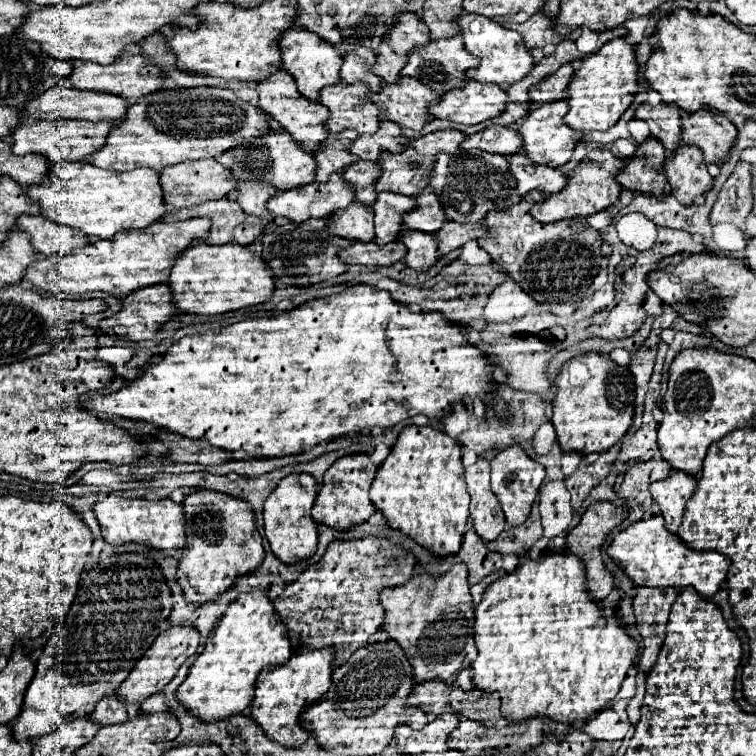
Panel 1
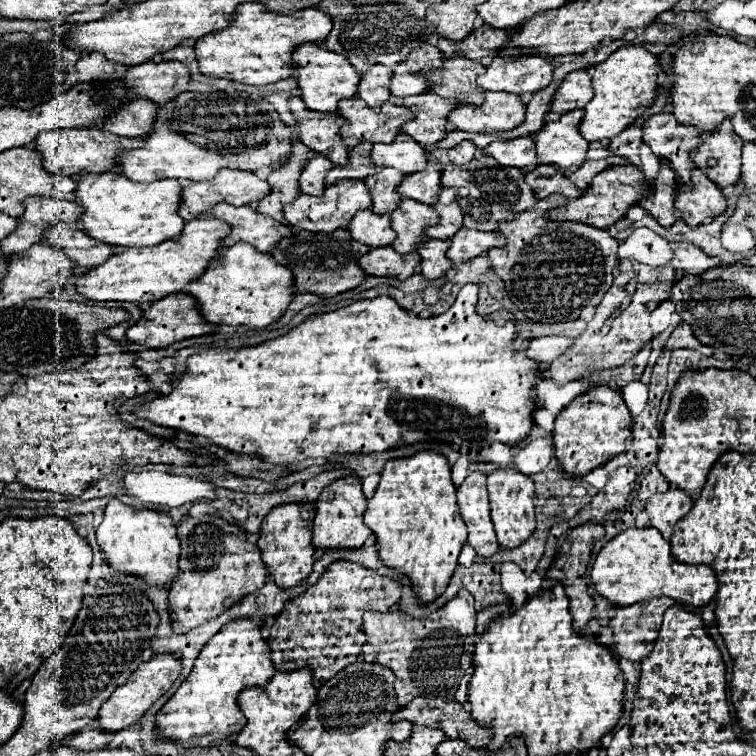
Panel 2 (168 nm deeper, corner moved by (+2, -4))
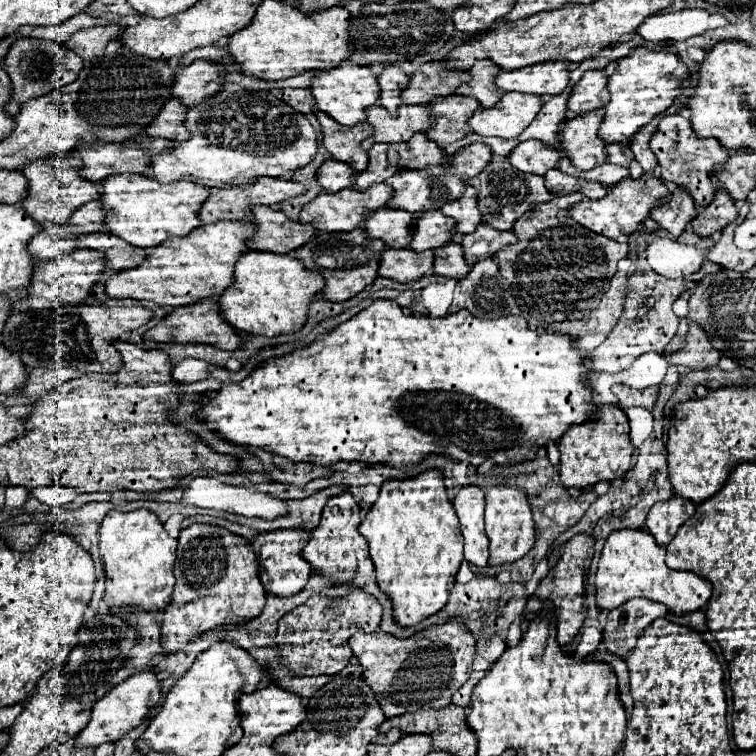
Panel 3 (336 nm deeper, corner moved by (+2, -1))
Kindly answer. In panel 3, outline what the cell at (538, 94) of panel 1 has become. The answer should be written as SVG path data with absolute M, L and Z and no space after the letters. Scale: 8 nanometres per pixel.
M586 71L584 77L574 85L568 111L572 115L582 115L586 111L594 111L606 105L606 99L610 99L606 91L606 75L604 71Z

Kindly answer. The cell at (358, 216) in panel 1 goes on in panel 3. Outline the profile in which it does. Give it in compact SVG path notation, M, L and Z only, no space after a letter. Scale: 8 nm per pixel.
M384 207L372 213L364 225L372 239L380 239L392 249L406 249L414 231L414 215L402 209Z

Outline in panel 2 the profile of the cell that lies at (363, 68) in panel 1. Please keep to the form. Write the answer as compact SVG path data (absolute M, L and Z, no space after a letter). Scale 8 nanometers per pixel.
M382 64L370 66L370 70L358 82L358 96L374 110L380 110L380 106L390 98L390 90L388 90L390 76L392 70L388 66Z

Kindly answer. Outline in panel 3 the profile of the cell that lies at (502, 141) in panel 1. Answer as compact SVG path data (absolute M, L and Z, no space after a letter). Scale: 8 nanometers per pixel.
M524 141L510 153L510 163L522 171L522 173L534 173L534 175L546 175L546 171L556 169L560 161L560 151L554 147L548 147L540 141Z

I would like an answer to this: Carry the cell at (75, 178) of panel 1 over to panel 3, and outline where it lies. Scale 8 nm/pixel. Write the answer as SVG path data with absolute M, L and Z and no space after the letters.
M122 173L110 175L102 181L104 195L102 205L106 207L108 219L106 227L110 233L128 241L134 247L156 247L170 237L186 237L190 231L200 227L198 211L202 203L210 197L210 189L192 181L176 181L176 183L158 183L156 179L138 175L138 173Z

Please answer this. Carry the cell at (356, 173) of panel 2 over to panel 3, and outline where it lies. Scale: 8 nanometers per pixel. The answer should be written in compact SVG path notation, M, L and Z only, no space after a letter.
M376 143L370 151L370 163L368 169L362 173L356 173L356 189L366 191L366 187L374 183L384 183L390 175L400 171L400 167L394 167L394 163L388 161L388 145L386 143Z

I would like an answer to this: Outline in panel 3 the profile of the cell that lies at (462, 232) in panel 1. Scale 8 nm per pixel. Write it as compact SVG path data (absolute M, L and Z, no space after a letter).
M480 225L474 233L464 235L462 247L464 247L464 257L470 265L478 263L480 259L494 257L500 249L506 245L514 245L518 239L512 231L498 231L488 225Z

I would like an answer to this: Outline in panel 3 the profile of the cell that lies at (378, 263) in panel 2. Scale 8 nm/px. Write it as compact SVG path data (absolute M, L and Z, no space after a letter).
M386 249L378 267L380 277L412 283L428 275L434 267L434 251L416 253L410 249Z

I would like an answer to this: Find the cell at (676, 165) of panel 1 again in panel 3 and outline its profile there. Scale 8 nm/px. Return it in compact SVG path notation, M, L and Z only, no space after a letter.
M718 191L714 201L706 209L698 209L696 219L692 221L692 229L698 237L710 237L716 231L722 231L738 217L734 201L726 191Z

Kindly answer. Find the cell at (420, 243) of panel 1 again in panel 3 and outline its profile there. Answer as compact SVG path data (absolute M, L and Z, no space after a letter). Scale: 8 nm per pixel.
M448 243L446 251L442 255L436 253L434 273L442 275L442 277L448 277L448 279L464 279L470 273L470 265L464 259L462 245Z

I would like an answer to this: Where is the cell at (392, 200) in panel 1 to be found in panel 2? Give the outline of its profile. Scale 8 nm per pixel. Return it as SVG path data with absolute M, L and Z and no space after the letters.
M410 198L400 200L398 208L390 212L390 224L396 232L396 240L392 242L392 248L400 254L408 254L416 250L418 240L424 234L426 226L434 226L438 222L438 214L432 206L414 202Z

